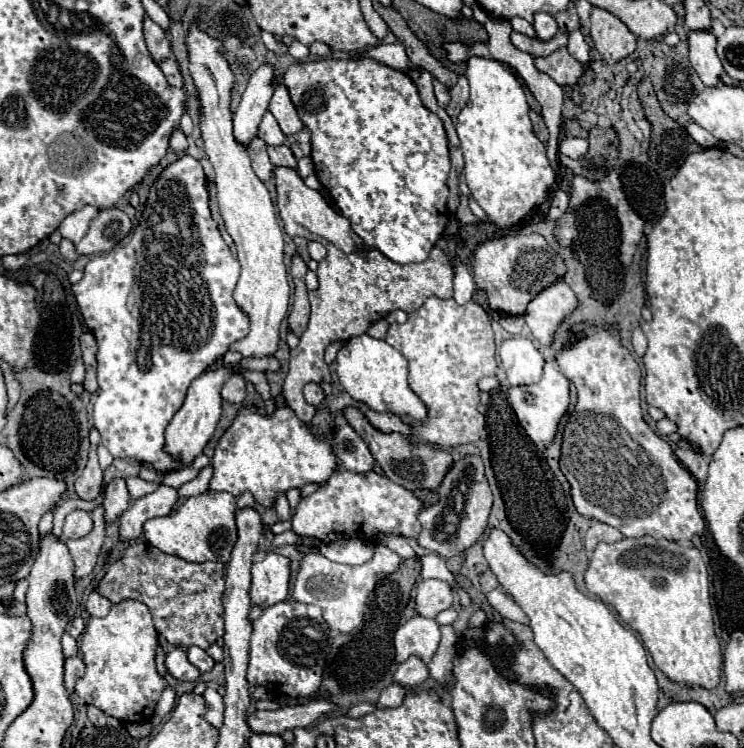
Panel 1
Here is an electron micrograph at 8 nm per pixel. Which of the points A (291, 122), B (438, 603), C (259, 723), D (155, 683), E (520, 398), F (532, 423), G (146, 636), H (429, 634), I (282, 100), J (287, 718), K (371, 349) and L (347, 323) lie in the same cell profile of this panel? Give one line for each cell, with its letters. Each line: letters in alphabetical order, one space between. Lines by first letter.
A I
B
C J
D G
E F
H
K
L

